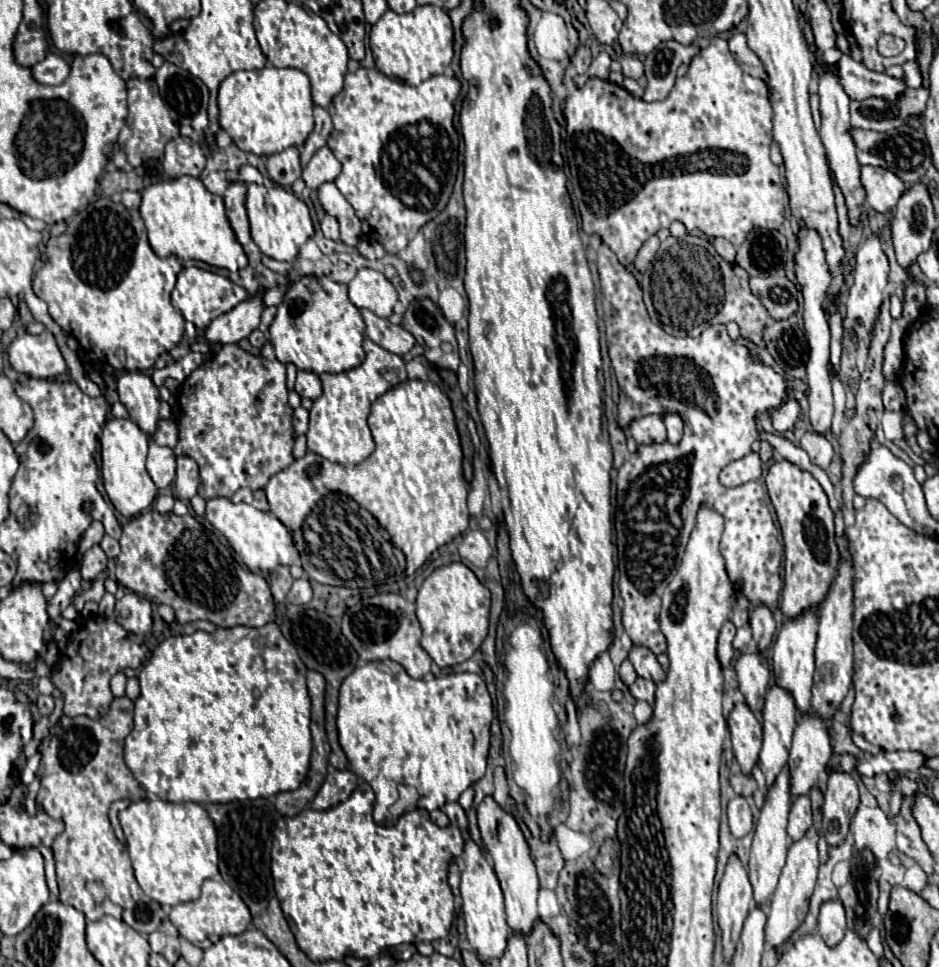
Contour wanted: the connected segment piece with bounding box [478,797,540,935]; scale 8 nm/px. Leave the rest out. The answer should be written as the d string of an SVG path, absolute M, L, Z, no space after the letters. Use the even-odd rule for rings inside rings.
M484 797L482 803L478 805L478 827L482 833L482 841L486 845L486 851L490 853L490 857L494 861L494 869L496 869L496 875L498 875L502 891L504 891L508 925L512 931L528 935L532 925L538 921L536 895L538 895L540 883L538 883L536 867L530 857L530 847L524 839L524 833L522 833L518 821L510 813L506 813L492 797Z

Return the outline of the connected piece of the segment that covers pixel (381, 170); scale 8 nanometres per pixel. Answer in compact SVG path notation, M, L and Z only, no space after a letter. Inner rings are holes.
M360 67L356 73L346 75L344 89L328 107L334 125L328 145L342 163L342 171L334 183L354 207L356 217L362 223L362 237L380 243L386 253L402 251L418 229L432 221L450 199L458 171L460 145L460 135L452 125L454 99L458 93L460 81L454 77L434 75L422 81L418 87L412 87L388 79L378 69Z

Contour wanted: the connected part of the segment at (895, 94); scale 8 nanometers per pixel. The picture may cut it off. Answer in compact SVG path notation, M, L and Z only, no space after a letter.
M842 55L838 63L838 79L848 93L850 99L868 99L868 97L884 97L884 99L898 99L906 85L900 79L894 79L886 73L876 73L856 63L852 57Z

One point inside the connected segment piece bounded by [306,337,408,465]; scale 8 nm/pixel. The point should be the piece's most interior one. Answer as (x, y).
(338, 431)

